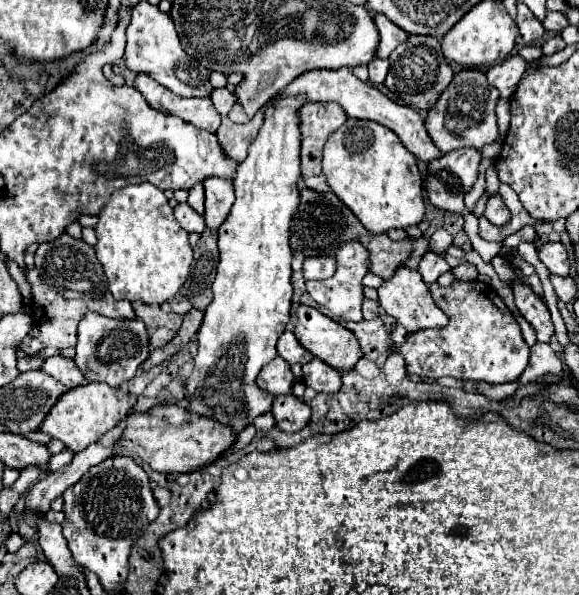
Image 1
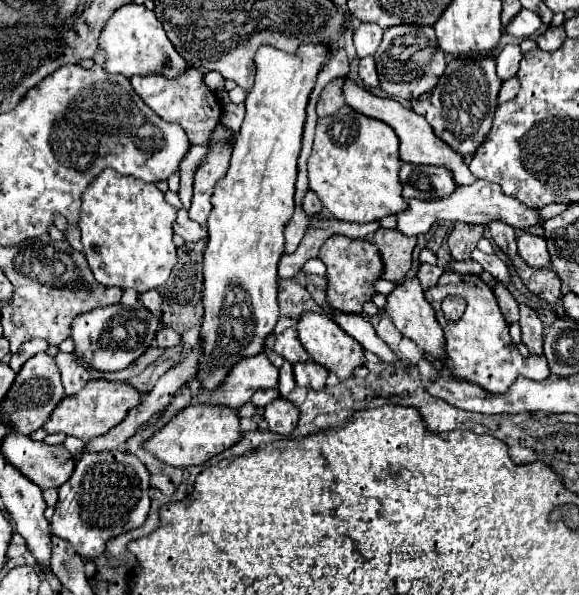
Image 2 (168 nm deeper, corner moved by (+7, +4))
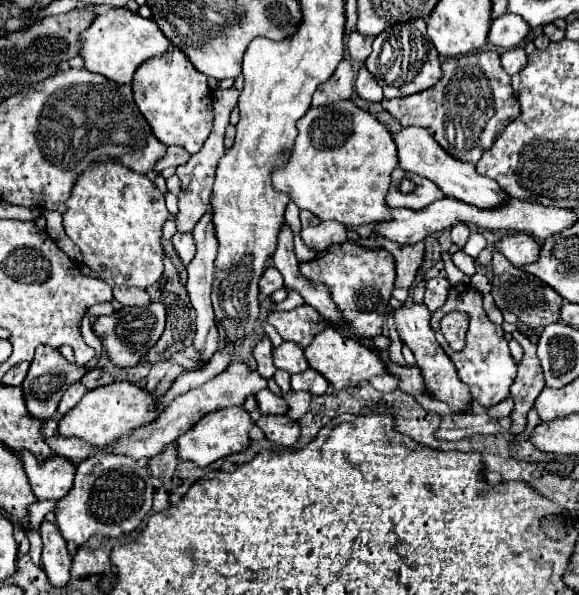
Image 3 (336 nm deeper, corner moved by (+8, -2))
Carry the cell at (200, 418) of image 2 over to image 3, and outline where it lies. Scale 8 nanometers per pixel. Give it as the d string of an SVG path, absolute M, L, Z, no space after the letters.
M227 407L221 411L213 411L207 413L201 421L197 421L197 425L193 429L189 429L185 435L181 435L177 439L177 451L179 457L185 461L193 461L199 467L207 467L209 463L233 455L233 453L241 453L249 447L249 429L253 427L249 413L243 407Z

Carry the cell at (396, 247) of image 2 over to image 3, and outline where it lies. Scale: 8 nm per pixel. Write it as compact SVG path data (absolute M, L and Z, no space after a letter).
M375 237L377 243L387 249L397 263L397 279L395 279L395 287L405 287L409 289L411 283L415 281L415 275L423 263L423 255L425 255L425 243L417 243L417 245L397 245L393 241L381 241L381 237Z

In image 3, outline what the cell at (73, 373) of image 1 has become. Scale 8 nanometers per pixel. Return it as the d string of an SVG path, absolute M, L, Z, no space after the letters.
M73 383L73 385L65 391L65 395L61 397L59 407L57 407L57 415L63 417L67 411L71 411L71 409L81 401L81 397L85 395L85 391L87 391L87 389L85 389L81 383Z

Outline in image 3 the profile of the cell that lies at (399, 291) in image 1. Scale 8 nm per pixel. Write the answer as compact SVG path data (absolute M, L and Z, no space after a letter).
M411 303L411 305L403 305L401 309L395 311L395 325L397 331L403 339L405 345L409 345L409 349L413 351L415 359L417 359L417 367L421 369L423 381L425 381L425 389L427 393L449 405L451 413L467 413L467 407L471 403L471 395L469 395L469 387L465 383L461 383L461 379L457 377L457 371L453 369L453 363L449 361L449 357L445 355L445 351L437 345L435 333L429 325L431 321L431 313L429 309L425 309L423 303Z

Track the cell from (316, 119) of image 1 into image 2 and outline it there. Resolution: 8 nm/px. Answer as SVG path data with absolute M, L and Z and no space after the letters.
M334 79L334 81L330 81L330 83L324 87L324 91L320 93L318 105L316 105L318 119L324 119L324 117L334 115L334 113L344 105L340 87L342 87L342 79Z

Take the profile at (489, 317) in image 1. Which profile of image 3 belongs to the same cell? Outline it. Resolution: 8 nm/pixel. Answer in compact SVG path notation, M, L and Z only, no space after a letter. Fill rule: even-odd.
M455 285L455 287L451 287L449 297L447 297L447 303L441 309L437 309L437 313L433 313L431 327L437 333L439 345L445 349L445 353L449 355L449 359L453 361L453 365L457 367L459 379L465 385L469 385L469 391L471 391L471 399L473 401L477 401L483 407L493 407L499 401L503 401L503 399L509 397L509 387L515 381L517 363L513 361L513 357L509 353L509 345L507 345L507 339L505 339L503 329L499 325L493 325L487 319L487 313L483 309L483 297L481 297L481 293L475 287L471 287L471 285ZM449 311L465 311L469 315L469 319L471 319L469 331L467 331L467 345L465 345L465 349L461 353L453 351L447 345L443 333L439 331L439 323L441 323L441 319Z

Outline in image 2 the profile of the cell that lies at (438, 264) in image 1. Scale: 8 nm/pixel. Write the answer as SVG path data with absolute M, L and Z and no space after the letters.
M420 263L420 267L418 267L418 279L420 279L422 289L428 289L428 287L432 287L434 283L438 283L438 279L440 279L442 273L444 273L444 271L442 271L442 267L438 267L438 265Z

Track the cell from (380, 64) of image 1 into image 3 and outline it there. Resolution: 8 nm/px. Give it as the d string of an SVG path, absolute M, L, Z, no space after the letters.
M361 67L359 75L357 75L355 89L357 89L357 93L359 93L359 97L361 97L361 99L375 101L375 103L379 103L379 101L383 99L383 91L381 91L381 87L377 85L375 77L373 77L365 67Z

